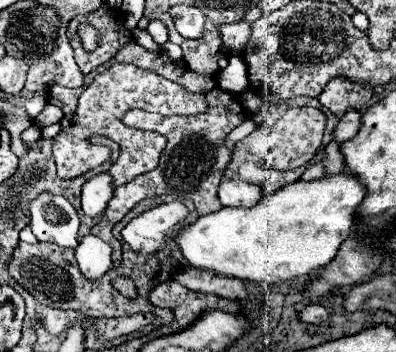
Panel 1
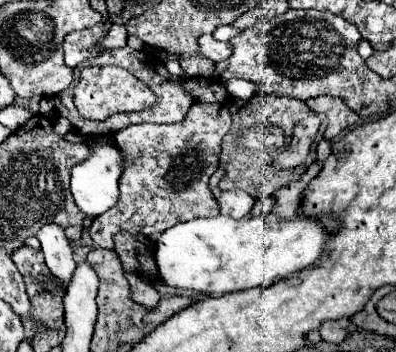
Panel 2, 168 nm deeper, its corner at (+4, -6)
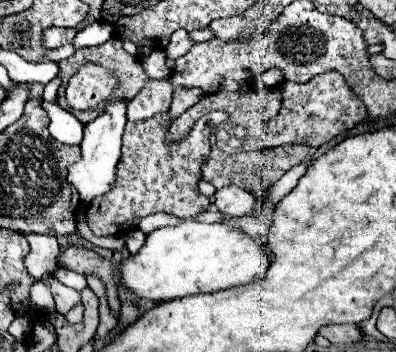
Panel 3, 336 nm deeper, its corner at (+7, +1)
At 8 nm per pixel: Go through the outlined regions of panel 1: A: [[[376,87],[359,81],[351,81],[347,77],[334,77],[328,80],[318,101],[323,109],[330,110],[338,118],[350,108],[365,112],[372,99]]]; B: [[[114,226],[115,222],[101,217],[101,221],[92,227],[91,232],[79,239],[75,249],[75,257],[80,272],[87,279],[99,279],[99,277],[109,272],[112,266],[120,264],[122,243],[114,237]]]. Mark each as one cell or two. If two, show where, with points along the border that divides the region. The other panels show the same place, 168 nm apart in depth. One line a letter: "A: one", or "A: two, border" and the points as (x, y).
A: one
B: two, border (90, 232), (105, 240), (111, 247), (113, 265)

